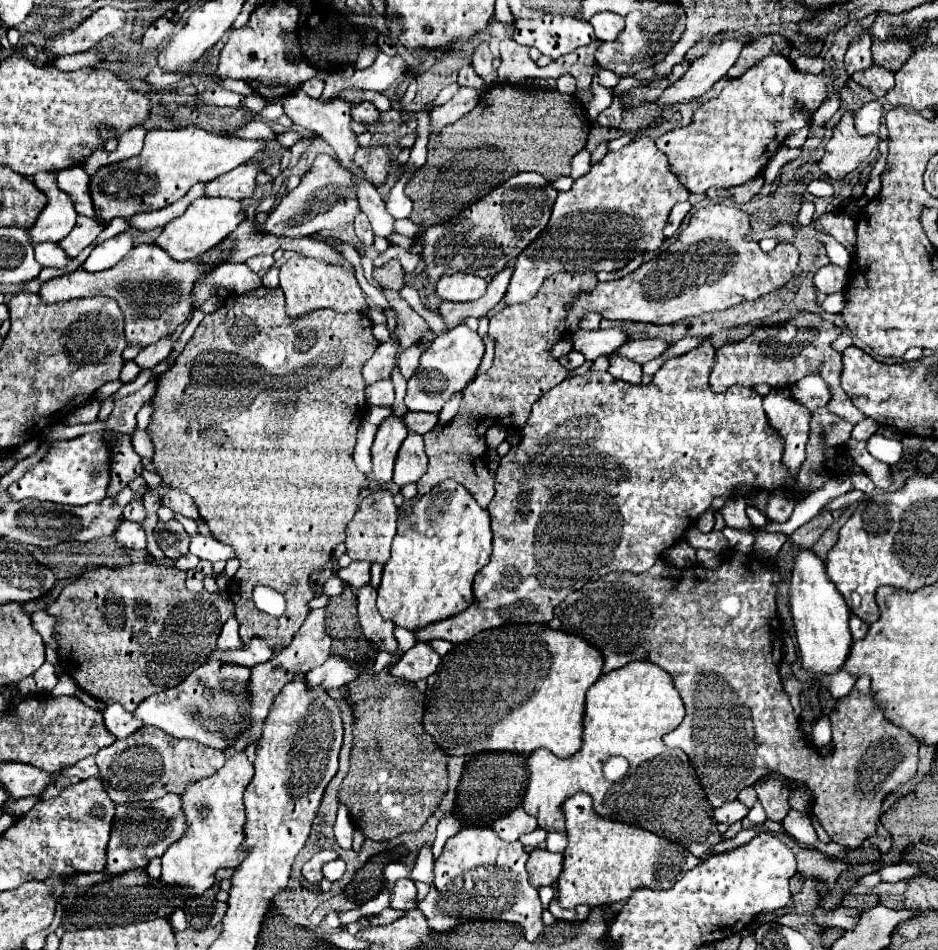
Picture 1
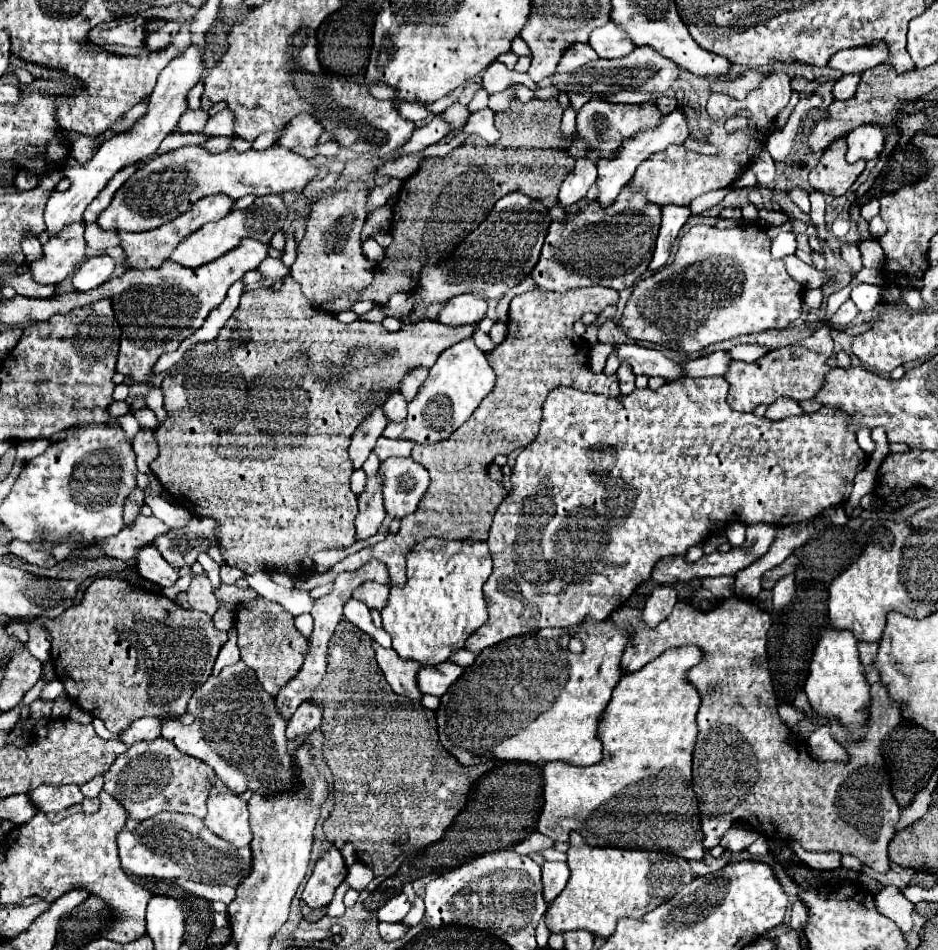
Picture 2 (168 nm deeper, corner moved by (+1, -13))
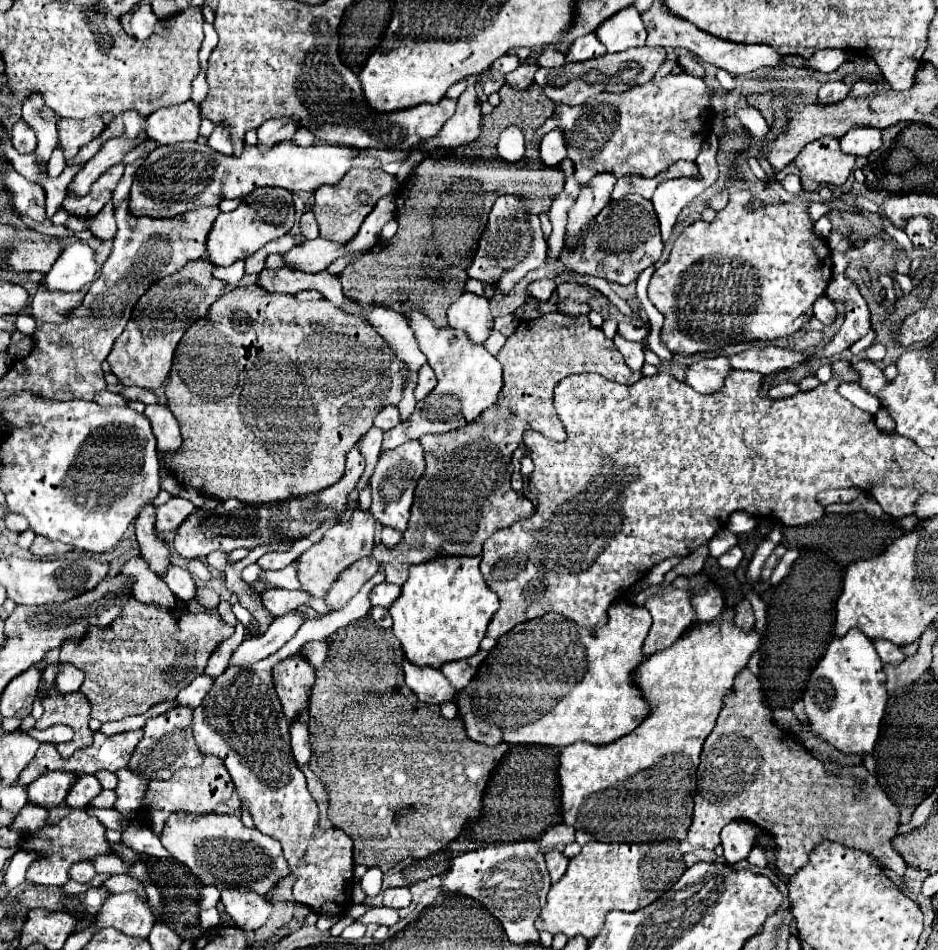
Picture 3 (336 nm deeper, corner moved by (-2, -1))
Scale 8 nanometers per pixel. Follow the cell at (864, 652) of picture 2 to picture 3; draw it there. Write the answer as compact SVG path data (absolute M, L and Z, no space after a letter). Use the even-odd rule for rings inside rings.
M876 639L876 641L872 641L872 643L874 643L874 649L878 651L878 655L880 655L880 659L882 659L884 663L898 665L898 663L904 659L904 655L902 655L902 651L900 651L898 645L894 645L894 643L890 643L890 641L882 641L882 639Z

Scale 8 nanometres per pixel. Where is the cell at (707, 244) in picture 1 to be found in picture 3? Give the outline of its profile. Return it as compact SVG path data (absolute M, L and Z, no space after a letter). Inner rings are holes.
M740 191L736 195L730 197L728 205L718 211L716 219L712 223L706 221L694 221L692 225L688 225L682 235L674 241L674 247L670 251L670 257L654 271L650 285L648 285L648 297L654 303L654 307L664 315L664 327L660 331L660 339L662 343L678 355L692 355L692 353L700 353L700 351L716 351L722 349L724 345L730 343L740 343L740 341L752 341L752 339L776 339L776 337L786 337L792 335L794 331L798 331L802 325L808 323L808 319L812 317L812 303L816 301L816 297L820 297L832 277L832 261L830 261L830 249L822 243L820 237L816 237L810 229L812 229L812 221L808 219L808 201L806 199L792 199L788 203L780 203L780 205L764 205L760 211L752 213L746 211L746 203L750 201L750 193L748 191Z

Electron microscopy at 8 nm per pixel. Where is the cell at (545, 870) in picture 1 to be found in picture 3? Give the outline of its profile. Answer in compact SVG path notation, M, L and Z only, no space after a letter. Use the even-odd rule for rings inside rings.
M550 849L550 851L546 851L546 865L548 865L552 883L556 883L568 869L568 857L558 849Z

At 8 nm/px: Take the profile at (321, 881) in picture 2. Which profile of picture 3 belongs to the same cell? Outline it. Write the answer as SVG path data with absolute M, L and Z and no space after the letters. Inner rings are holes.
M366 583L340 611L326 613L318 619L306 619L284 649L252 663L248 673L244 667L228 667L222 675L214 677L210 691L206 693L202 705L194 709L190 723L198 749L218 757L226 765L238 789L238 797L248 805L256 827L282 843L284 857L298 877L294 885L294 899L318 913L342 913L352 903L352 839L342 833L342 829L316 829L318 807L290 749L286 717L272 685L272 667L280 659L294 655L306 641L322 641L336 629L364 617L372 607L368 601L370 587L372 583Z

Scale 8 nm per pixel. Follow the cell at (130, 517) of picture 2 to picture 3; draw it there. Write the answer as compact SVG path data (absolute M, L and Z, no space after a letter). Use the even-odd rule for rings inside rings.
M144 505L140 509L138 517L134 519L134 531L136 531L136 539L140 545L142 557L148 561L154 573L162 575L166 567L170 565L170 559L168 559L166 543L158 539L154 531L154 505Z

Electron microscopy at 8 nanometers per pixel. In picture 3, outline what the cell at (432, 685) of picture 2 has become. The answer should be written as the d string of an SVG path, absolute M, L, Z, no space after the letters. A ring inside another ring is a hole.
M478 651L474 653L474 657L462 659L462 661L450 661L446 665L442 665L442 673L446 675L446 679L456 687L456 689L464 689L468 685L468 681L474 677L478 665L484 661L488 653L486 651Z

